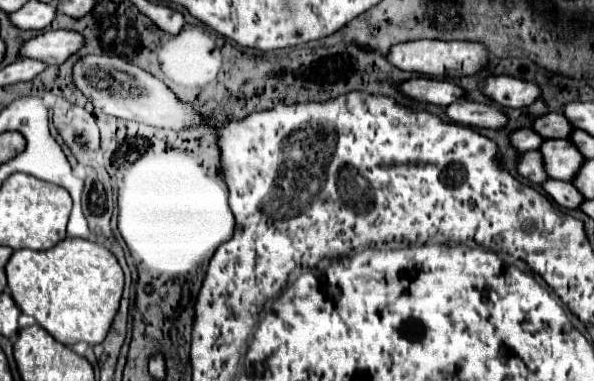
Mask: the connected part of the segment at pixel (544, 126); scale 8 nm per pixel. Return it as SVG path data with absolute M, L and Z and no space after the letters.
M549 113L543 117L537 117L533 123L533 129L543 139L569 139L569 129L573 129L571 121L563 113Z

